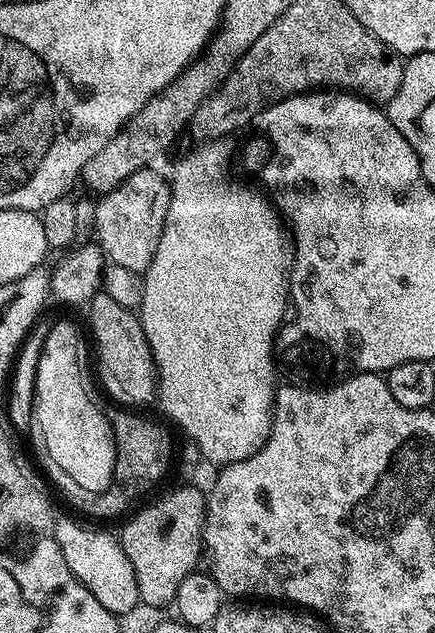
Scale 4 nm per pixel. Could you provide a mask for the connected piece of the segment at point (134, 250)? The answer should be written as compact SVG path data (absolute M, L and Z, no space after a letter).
M152 167L142 168L138 173L126 177L126 181L122 181L122 185L118 185L118 189L114 189L108 195L99 196L94 220L94 226L96 226L94 239L99 243L107 262L117 263L137 273L147 271L148 266L154 261L154 253L158 253L158 241L162 237L162 229L171 200L172 189L169 180L165 176L163 179Z

